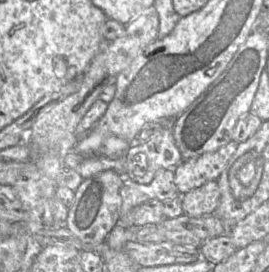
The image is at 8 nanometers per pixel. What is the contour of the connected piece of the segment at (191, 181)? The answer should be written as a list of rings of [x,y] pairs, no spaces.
[[[230,140],[213,153],[183,159],[173,168],[174,182],[178,193],[184,195],[207,182],[217,181],[228,161],[235,153],[238,144],[238,142]]]

